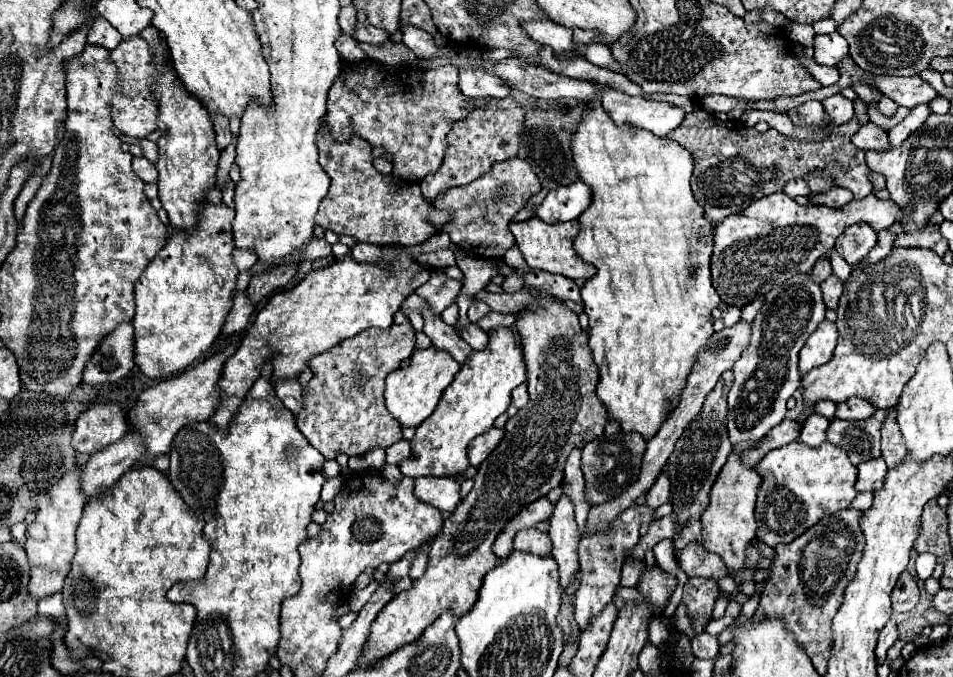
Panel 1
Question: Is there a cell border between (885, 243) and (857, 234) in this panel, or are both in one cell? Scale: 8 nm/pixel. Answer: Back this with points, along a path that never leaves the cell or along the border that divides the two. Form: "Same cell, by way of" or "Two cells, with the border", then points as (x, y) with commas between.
Two cells, with the border (857, 267), (870, 254), (870, 251), (876, 246), (877, 232)

